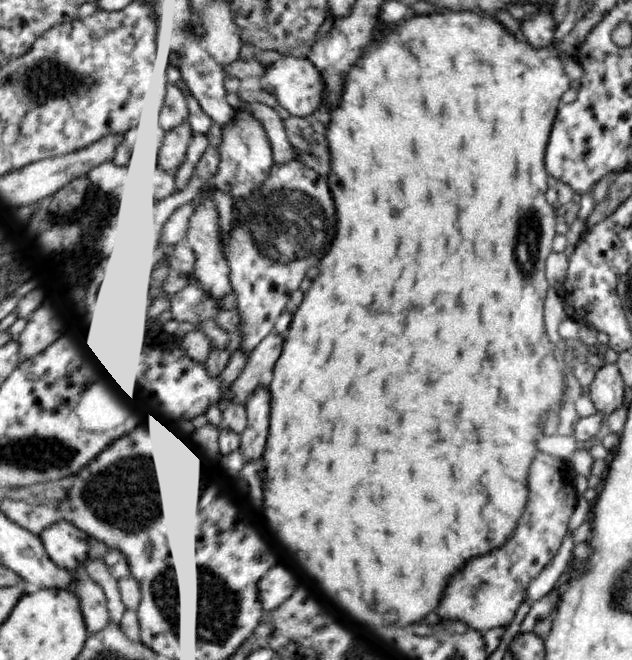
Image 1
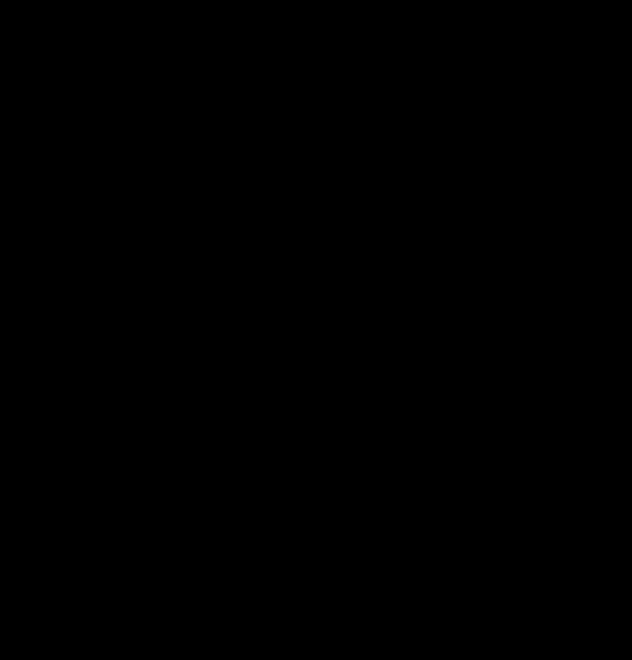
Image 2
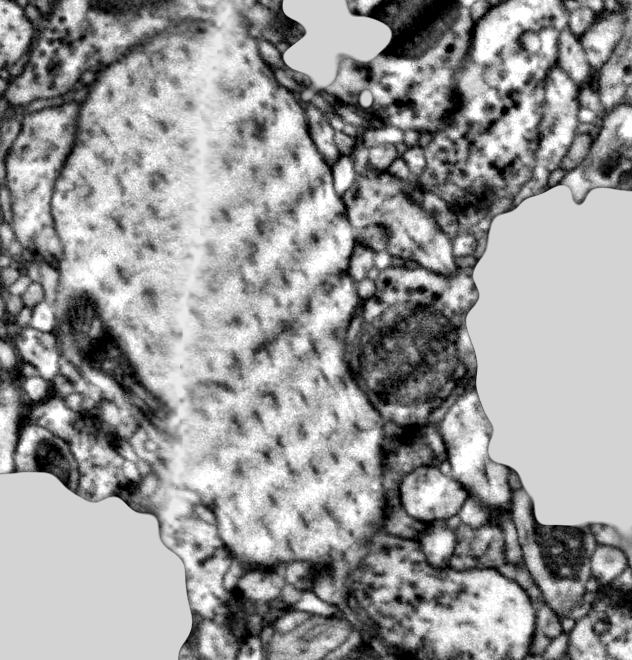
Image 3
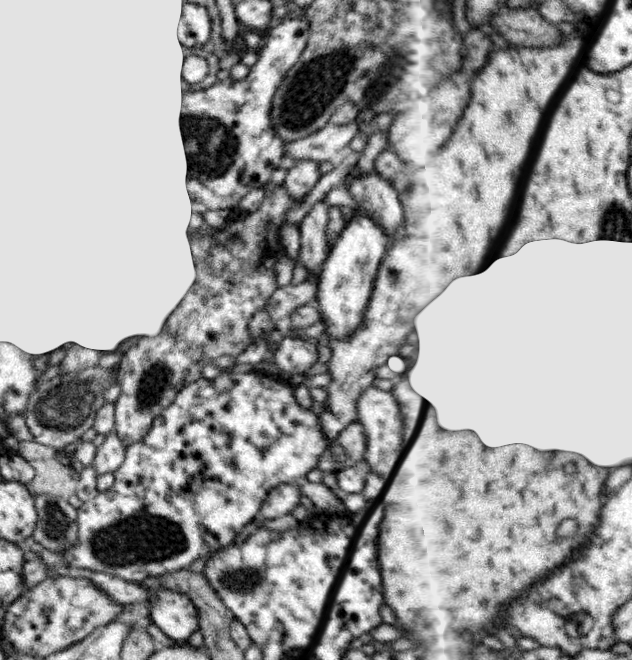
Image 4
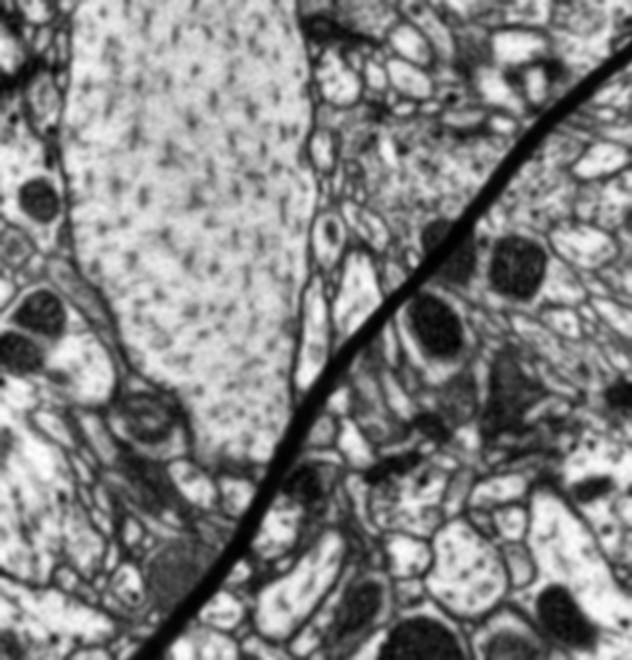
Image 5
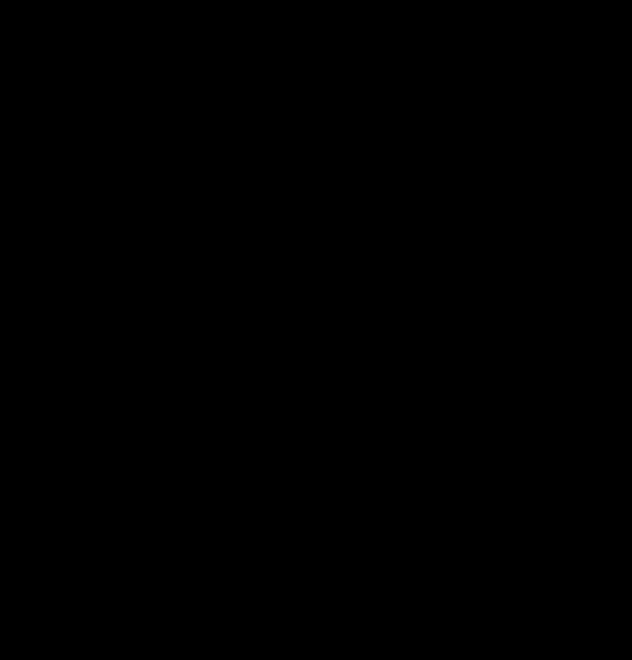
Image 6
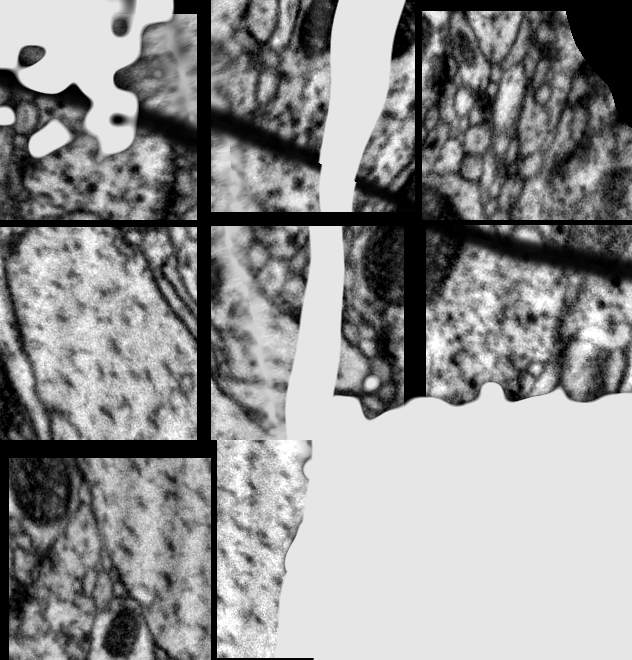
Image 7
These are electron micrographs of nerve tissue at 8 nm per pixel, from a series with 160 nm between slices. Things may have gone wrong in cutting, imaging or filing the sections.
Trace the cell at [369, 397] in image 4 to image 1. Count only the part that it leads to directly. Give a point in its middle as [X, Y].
[254, 439]

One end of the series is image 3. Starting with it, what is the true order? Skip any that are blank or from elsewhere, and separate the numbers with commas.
3, 1, 4, 7, 5

